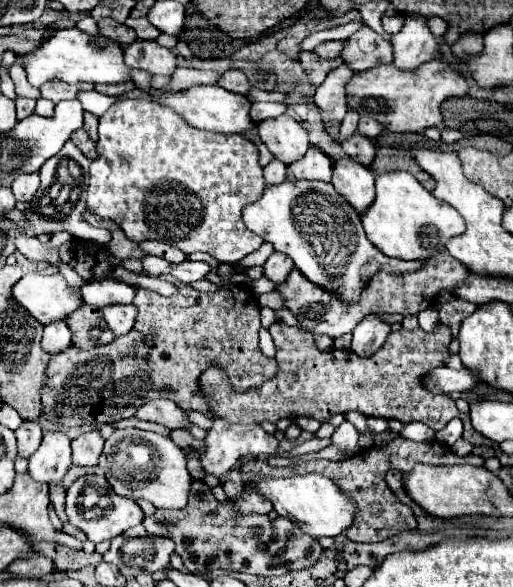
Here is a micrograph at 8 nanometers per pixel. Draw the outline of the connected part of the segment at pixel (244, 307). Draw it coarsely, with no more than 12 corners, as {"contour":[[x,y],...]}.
{"contour":[[137,290],[135,328],[51,356],[41,402],[59,428],[133,418],[167,398],[207,414],[199,376],[235,392],[277,374],[259,302]]}

